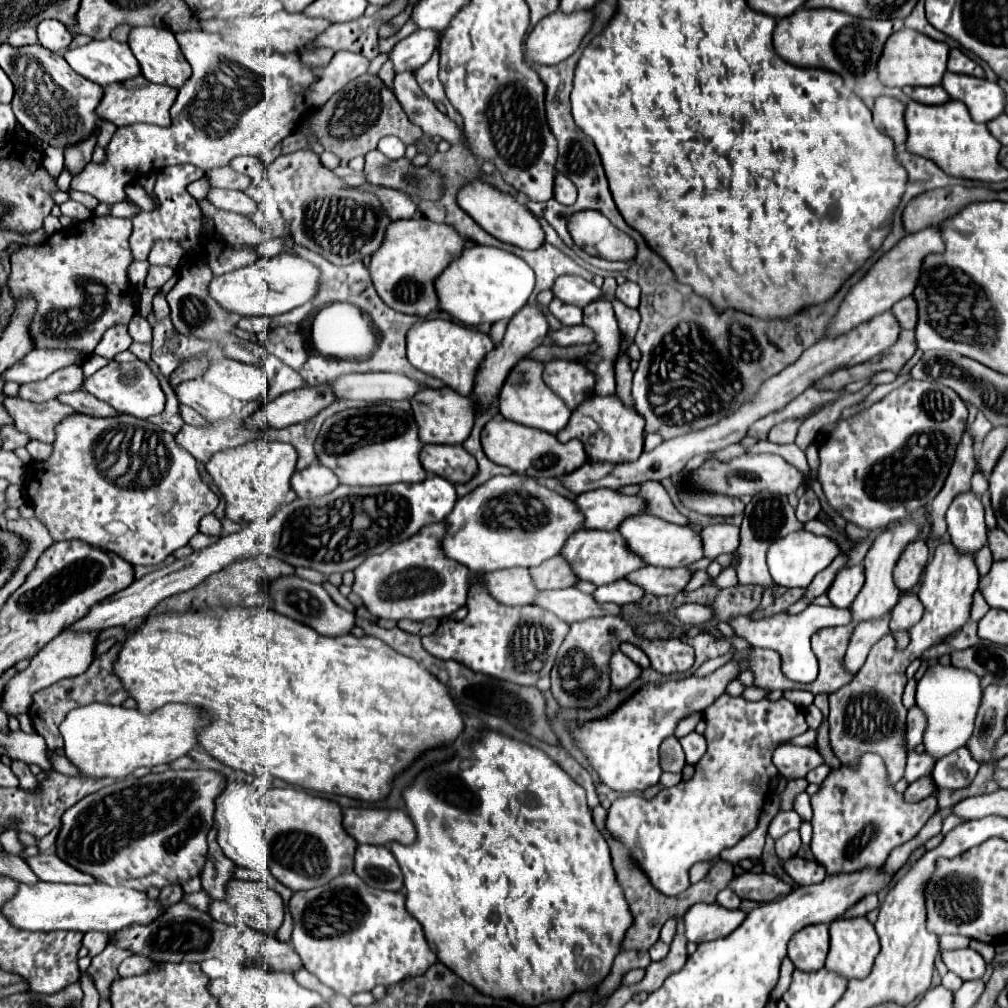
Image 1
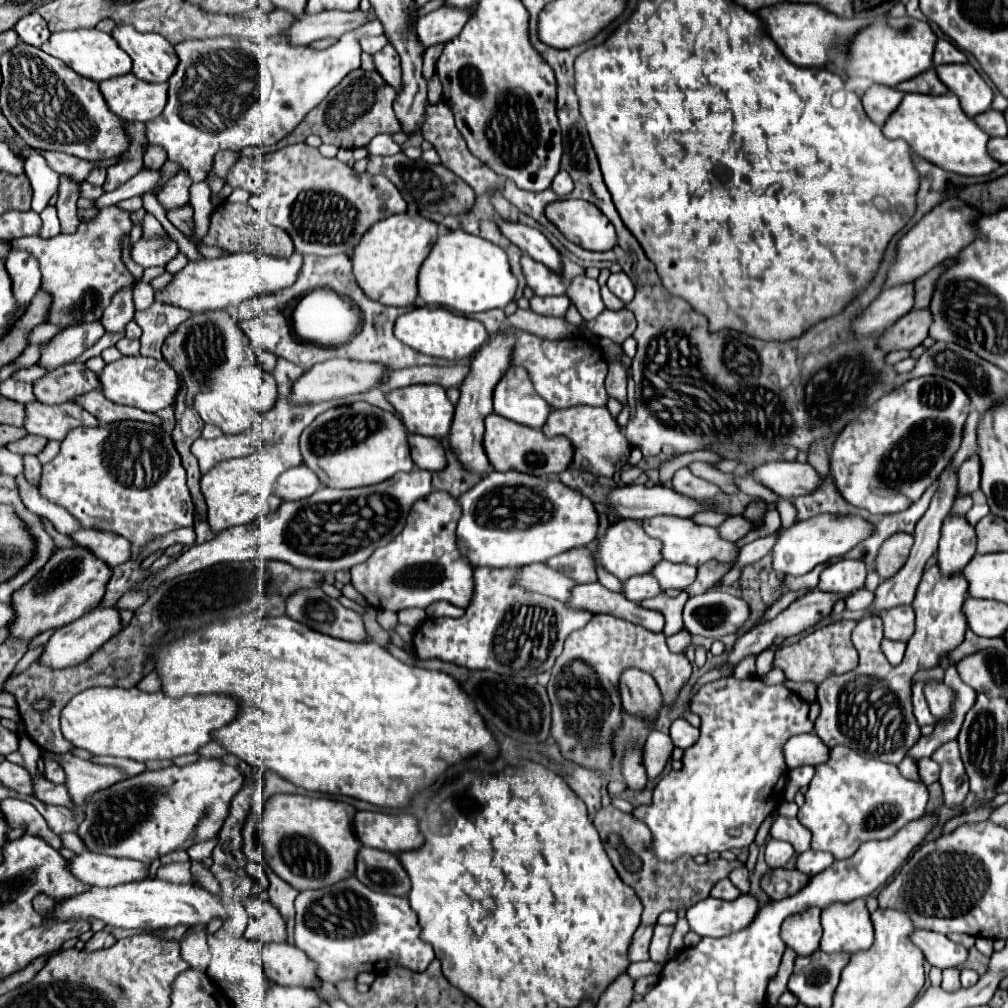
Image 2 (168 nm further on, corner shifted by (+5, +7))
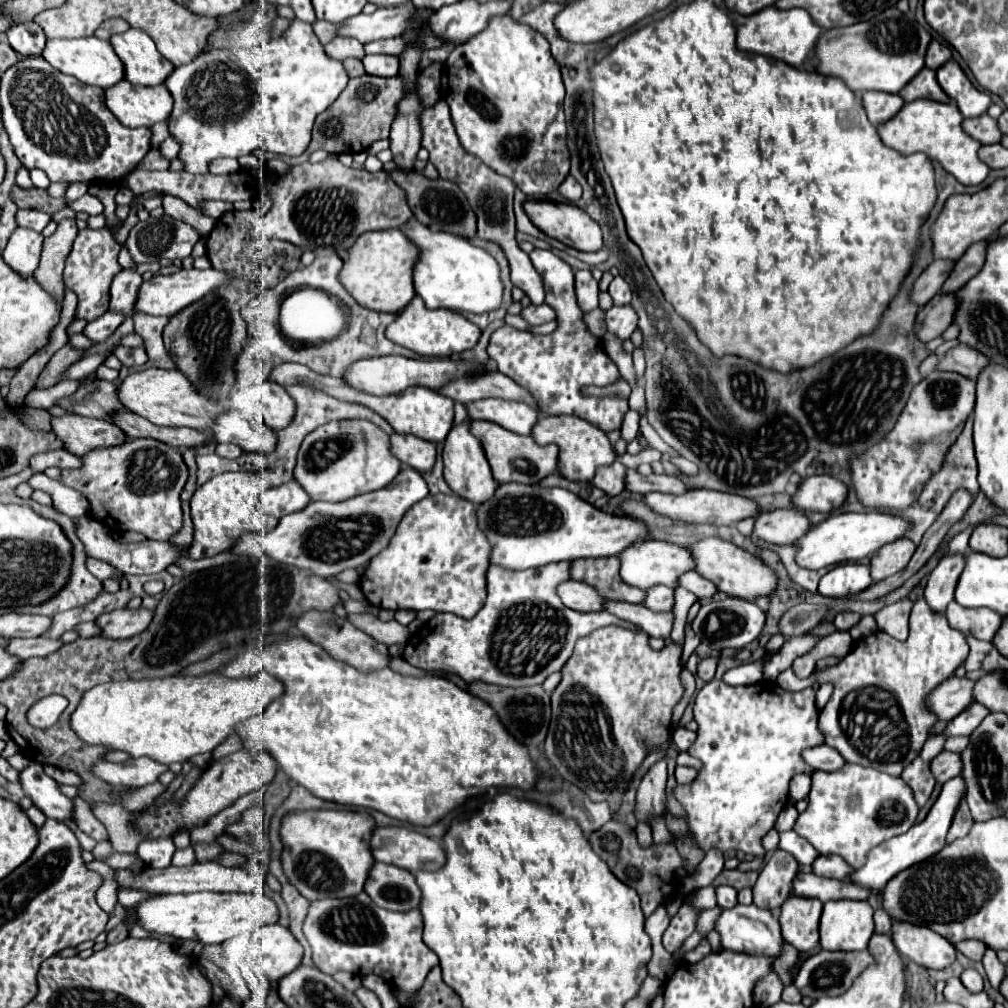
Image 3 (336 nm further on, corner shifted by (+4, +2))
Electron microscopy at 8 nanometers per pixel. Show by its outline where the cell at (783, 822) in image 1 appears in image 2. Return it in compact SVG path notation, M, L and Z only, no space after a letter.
M776 817L770 829L770 837L788 841L796 849L796 853L808 851L812 839L810 831L804 825L800 825L798 819L788 819L788 817Z

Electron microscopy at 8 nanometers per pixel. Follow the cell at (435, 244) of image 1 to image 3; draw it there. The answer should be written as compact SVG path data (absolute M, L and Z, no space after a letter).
M401 228L361 234L353 250L349 250L349 260L343 264L339 278L361 306L377 312L401 312L415 298L413 268L419 256L419 246L409 240Z

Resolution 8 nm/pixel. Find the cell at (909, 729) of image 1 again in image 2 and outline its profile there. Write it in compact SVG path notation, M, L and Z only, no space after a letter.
M916 683L912 691L912 703L914 703L914 715L918 719L918 725L934 725L936 717L932 717L926 697L924 697L924 683Z

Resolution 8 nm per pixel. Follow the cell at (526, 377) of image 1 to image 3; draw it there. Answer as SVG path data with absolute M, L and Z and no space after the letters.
M477 400L467 404L467 412L473 420L489 420L515 434L531 434L539 420L539 412L523 400Z

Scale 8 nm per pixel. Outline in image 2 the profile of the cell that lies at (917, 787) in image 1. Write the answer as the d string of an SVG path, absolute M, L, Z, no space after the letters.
M922 757L918 761L918 771L920 771L920 779L924 785L932 785L934 781L938 781L940 775L940 767L936 765L936 761L932 761L930 757Z

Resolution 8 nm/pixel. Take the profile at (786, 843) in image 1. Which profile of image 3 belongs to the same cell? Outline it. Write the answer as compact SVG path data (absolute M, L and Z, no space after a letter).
M777 848L759 872L759 880L753 886L753 902L767 910L779 908L789 898L797 866L799 864L793 854Z

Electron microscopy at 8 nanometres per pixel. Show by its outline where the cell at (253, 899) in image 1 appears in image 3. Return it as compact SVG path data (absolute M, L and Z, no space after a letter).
M265 924L251 938L251 956L273 982L301 964L303 948L281 924Z

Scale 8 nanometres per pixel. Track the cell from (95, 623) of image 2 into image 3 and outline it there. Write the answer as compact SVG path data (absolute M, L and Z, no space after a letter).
M121 608L121 610L113 610L97 616L95 624L101 630L99 636L117 640L117 638L131 638L141 630L145 630L145 626L149 626L151 622L151 616L153 616L153 610Z

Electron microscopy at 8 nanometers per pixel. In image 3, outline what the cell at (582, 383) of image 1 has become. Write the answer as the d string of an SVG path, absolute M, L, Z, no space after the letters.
M533 248L533 252L529 254L535 270L539 272L539 276L543 278L545 284L545 302L549 306L553 306L553 310L557 310L557 330L547 335L534 335L528 331L519 331L510 326L499 328L491 340L489 340L489 356L497 362L497 370L503 372L505 376L509 376L511 380L515 380L521 388L525 388L537 402L539 412L543 416L555 416L555 414L571 414L571 416L579 416L579 418L587 418L589 422L597 424L603 432L609 430L617 430L621 428L621 420L623 414L629 410L627 402L621 398L595 398L595 396L585 396L581 390L583 386L607 386L611 382L615 382L619 378L619 370L613 364L613 360L607 356L606 352L599 346L599 338L591 336L585 322L583 322L583 312L577 306L575 300L575 290L573 290L573 270L567 262L563 262L559 256L555 256L549 250L543 248Z

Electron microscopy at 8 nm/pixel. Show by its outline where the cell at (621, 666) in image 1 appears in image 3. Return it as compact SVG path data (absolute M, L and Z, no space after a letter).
M657 760L649 772L641 778L637 788L637 820L649 820L649 814L665 812L665 782L667 782L667 762Z

